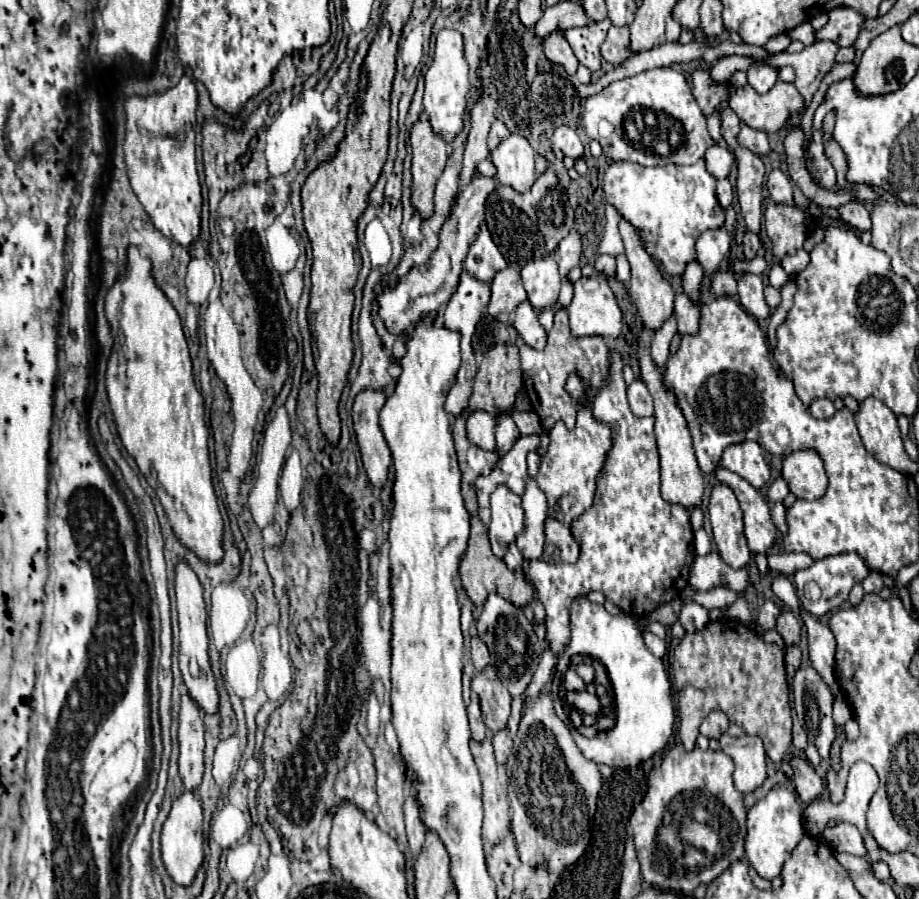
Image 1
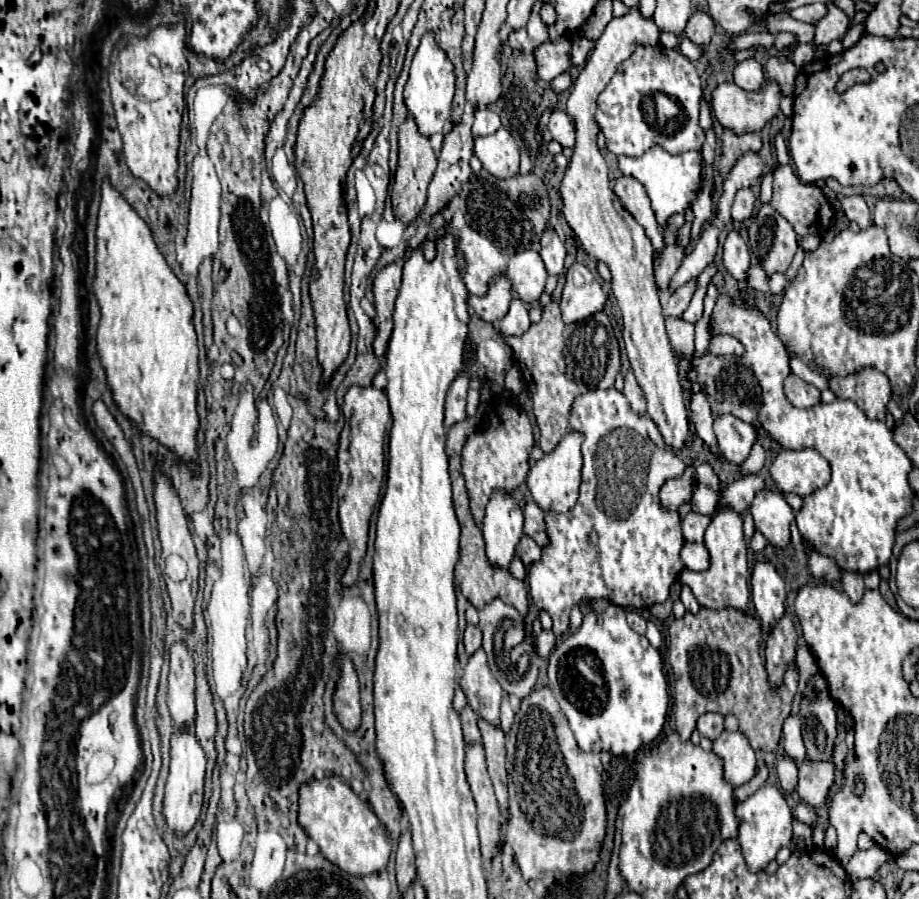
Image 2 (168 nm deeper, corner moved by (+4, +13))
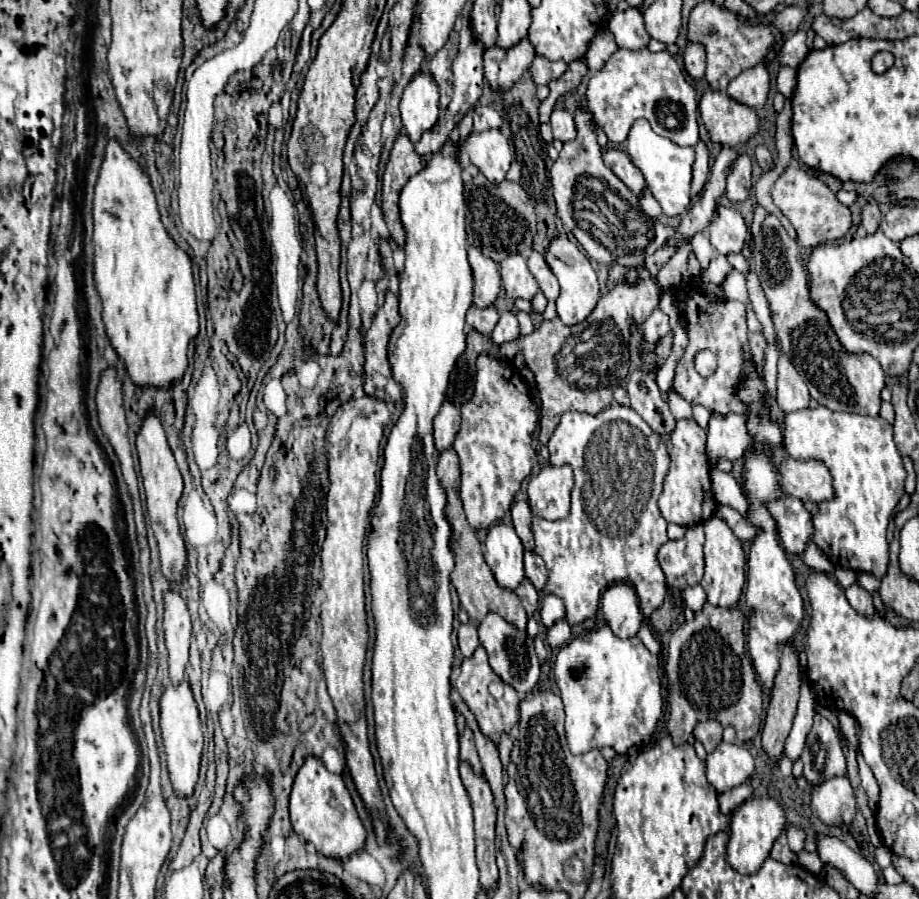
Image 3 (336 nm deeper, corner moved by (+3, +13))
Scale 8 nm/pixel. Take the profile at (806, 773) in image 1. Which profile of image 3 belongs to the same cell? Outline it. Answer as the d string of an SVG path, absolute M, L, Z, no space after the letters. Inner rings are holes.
M845 775L829 777L811 787L811 809L829 825L849 823L855 815L855 795Z

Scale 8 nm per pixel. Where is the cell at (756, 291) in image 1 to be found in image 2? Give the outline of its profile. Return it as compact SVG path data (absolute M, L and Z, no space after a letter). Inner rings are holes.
M736 229L728 231L728 235L724 239L722 259L724 259L724 265L730 275L734 275L738 281L746 279L746 273L750 267L750 253L748 253L748 245L744 243L744 239L740 237L740 233Z

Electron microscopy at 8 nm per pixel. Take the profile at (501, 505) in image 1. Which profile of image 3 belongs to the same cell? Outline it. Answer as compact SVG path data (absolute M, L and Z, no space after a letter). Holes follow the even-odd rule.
M499 521L489 527L485 561L501 587L515 589L523 581L523 545L513 525Z

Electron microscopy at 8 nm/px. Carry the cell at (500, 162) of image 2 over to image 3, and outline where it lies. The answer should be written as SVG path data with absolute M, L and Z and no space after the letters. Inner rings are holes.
M499 129L471 133L465 141L471 163L493 183L501 183L513 161L513 149Z

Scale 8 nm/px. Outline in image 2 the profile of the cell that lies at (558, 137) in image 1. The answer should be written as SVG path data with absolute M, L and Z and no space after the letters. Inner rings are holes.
M558 109L552 111L550 121L548 121L548 129L552 133L552 139L558 141L562 147L574 147L576 129L574 129L572 119L564 111L558 111Z

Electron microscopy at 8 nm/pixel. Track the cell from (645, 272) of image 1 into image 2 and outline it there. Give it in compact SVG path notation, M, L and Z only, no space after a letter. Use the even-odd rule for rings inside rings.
M620 175L614 181L614 191L620 197L620 201L624 203L624 207L634 215L634 219L646 229L646 235L650 237L650 241L658 253L664 247L664 239L660 233L660 225L656 223L656 217L652 213L648 195L644 193L644 187L640 185L640 181L636 181L634 177Z

